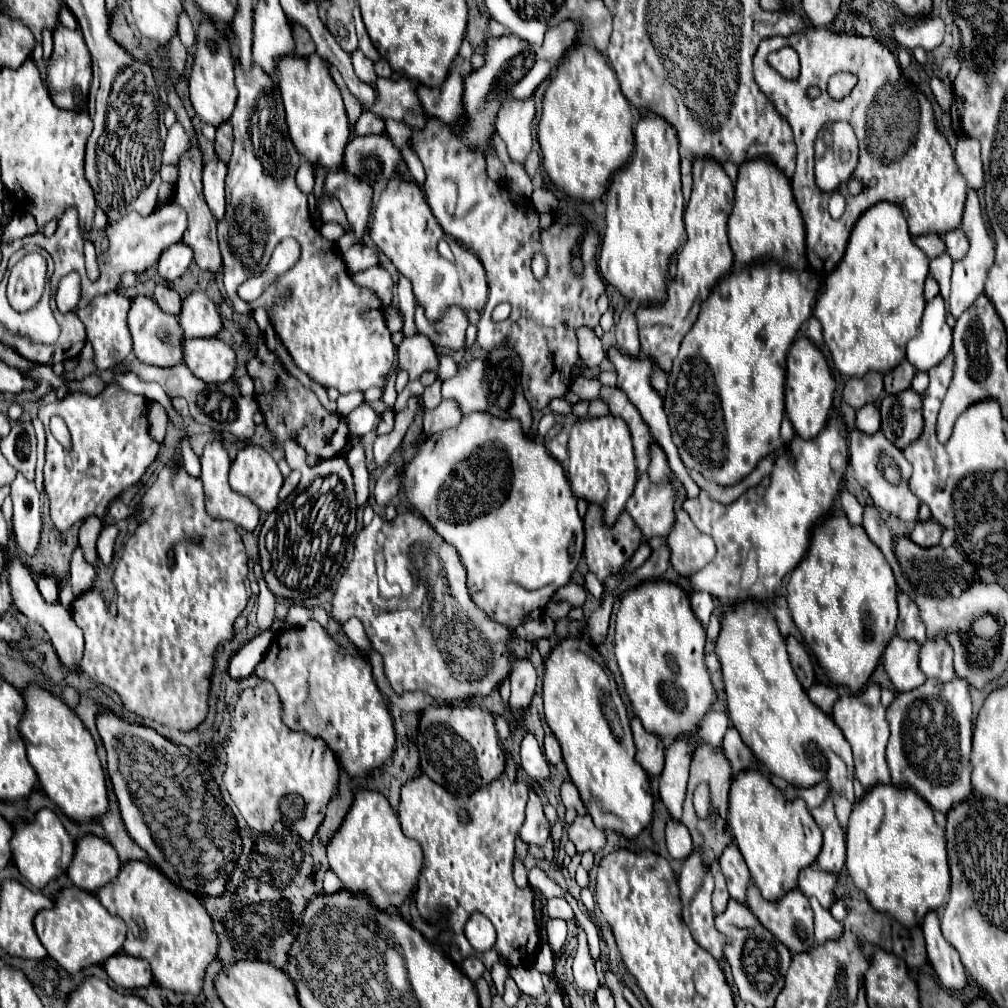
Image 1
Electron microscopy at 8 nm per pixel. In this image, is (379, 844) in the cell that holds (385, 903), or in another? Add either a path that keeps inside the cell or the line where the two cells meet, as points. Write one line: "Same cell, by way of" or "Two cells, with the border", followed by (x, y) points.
Same cell, by way of (385, 899)

